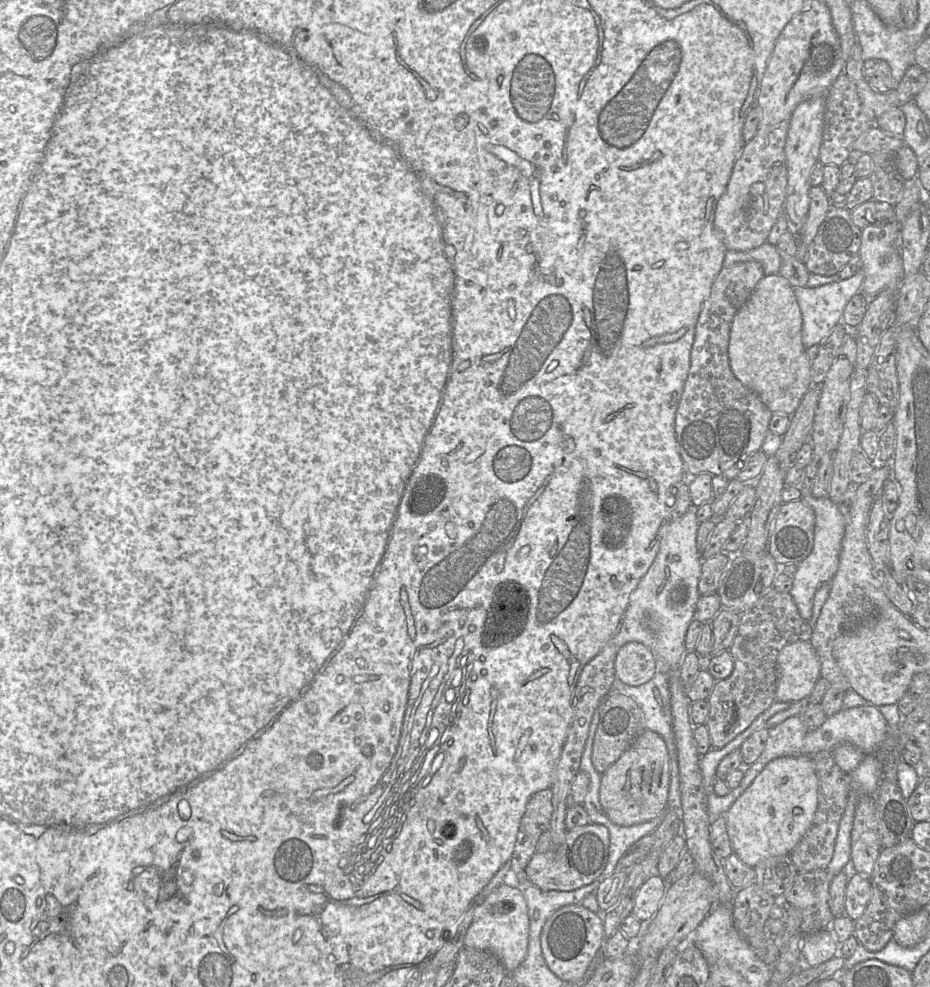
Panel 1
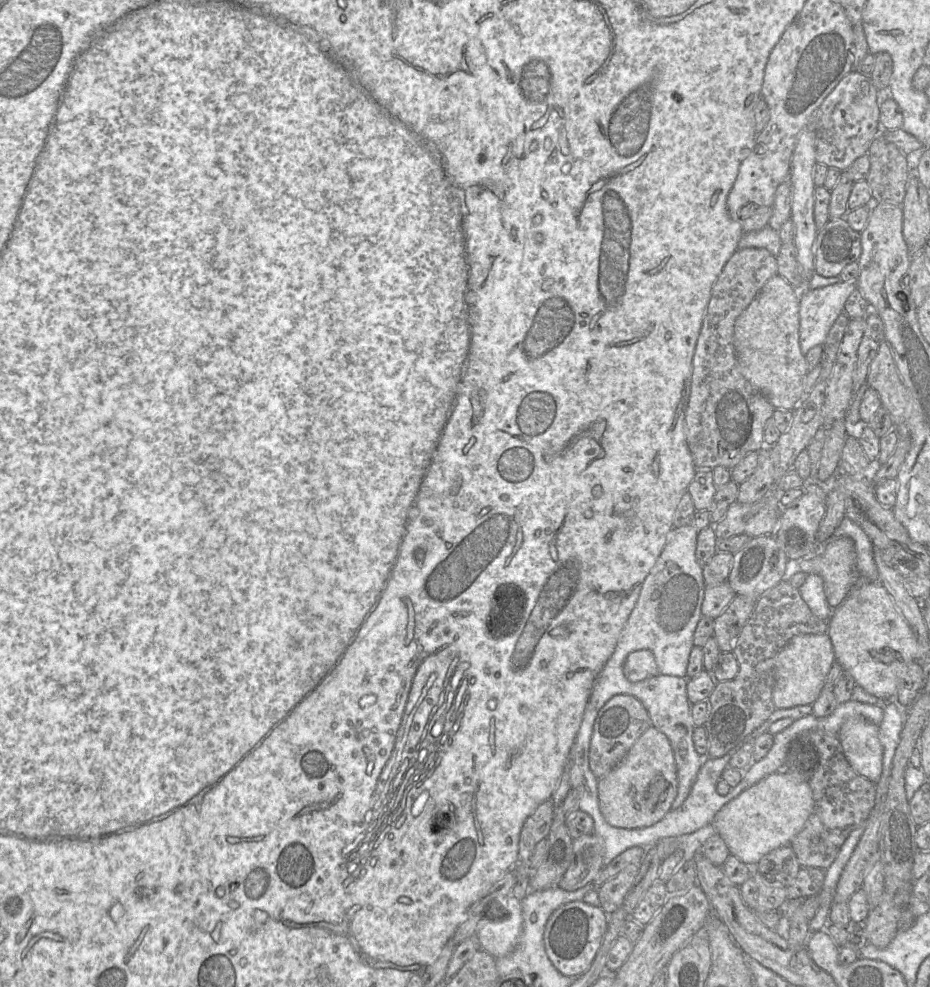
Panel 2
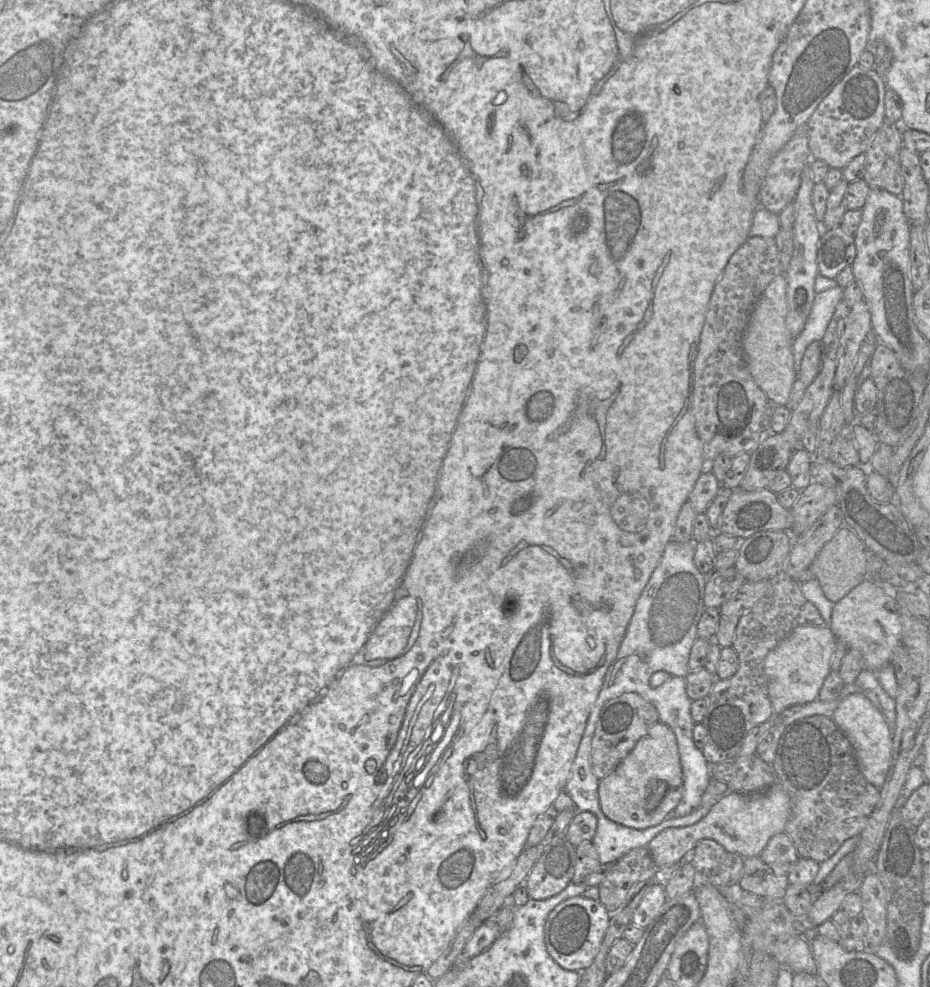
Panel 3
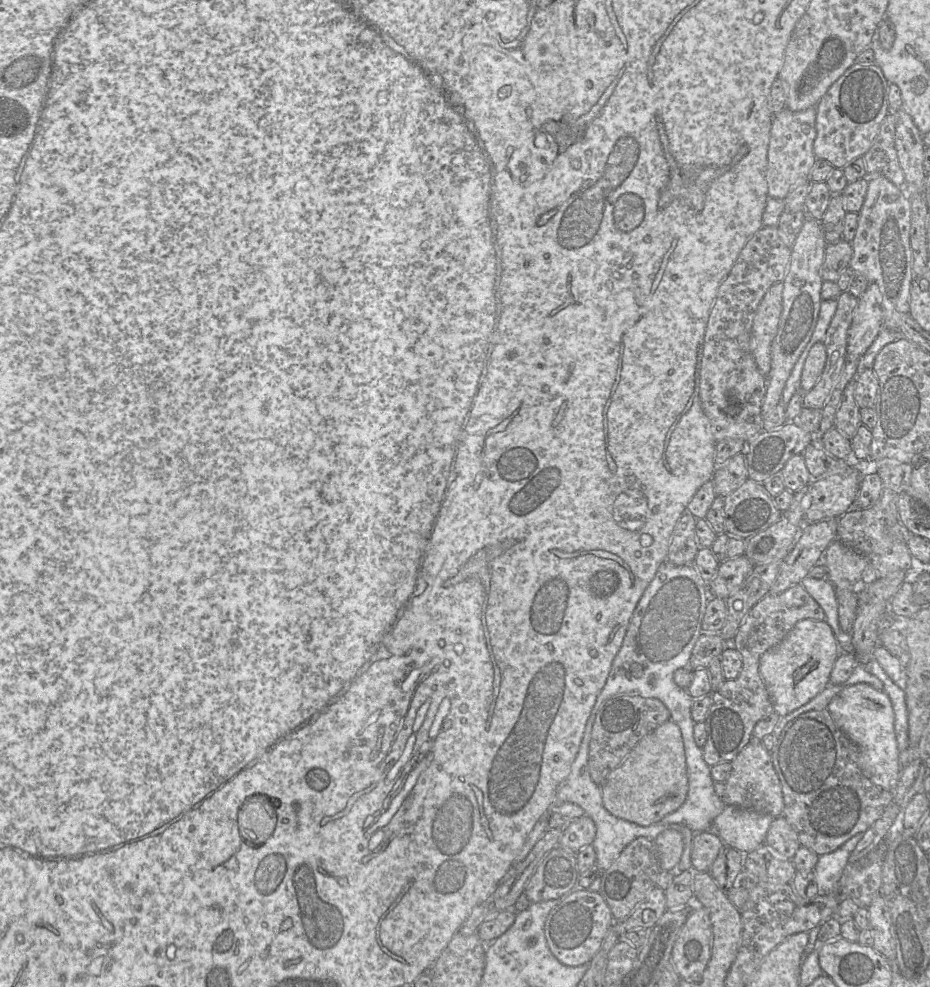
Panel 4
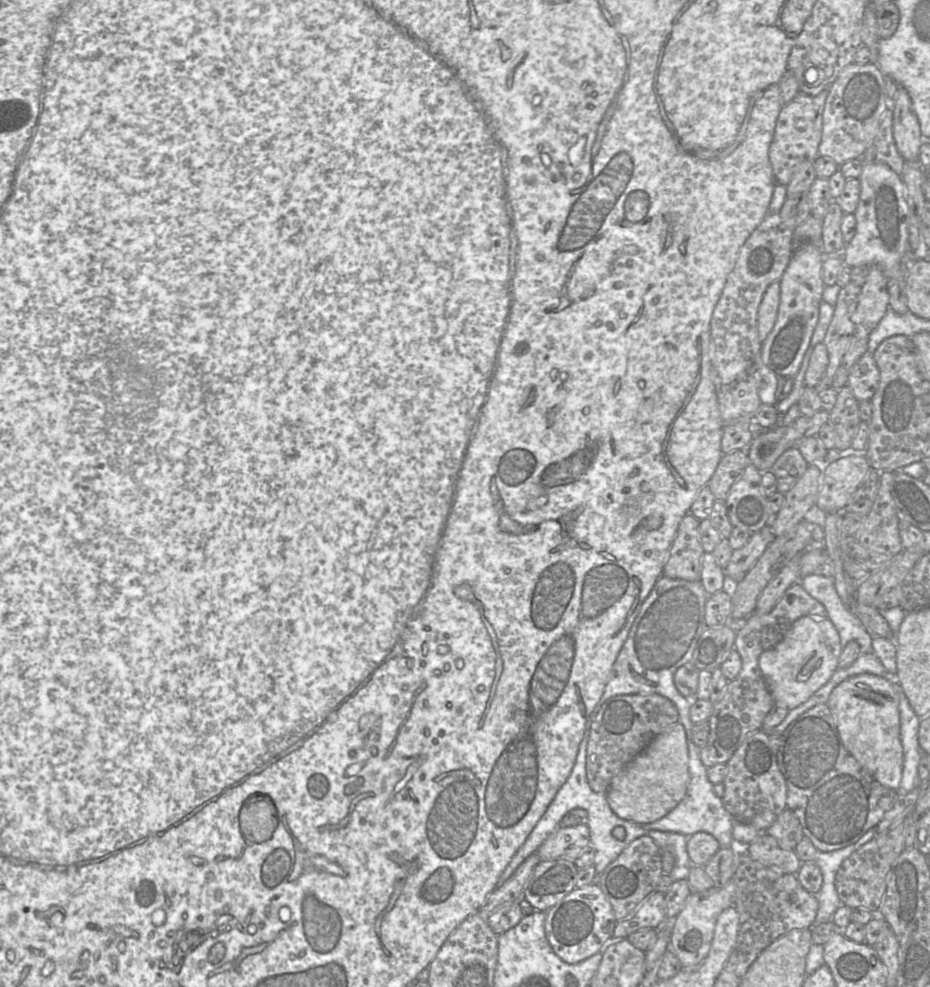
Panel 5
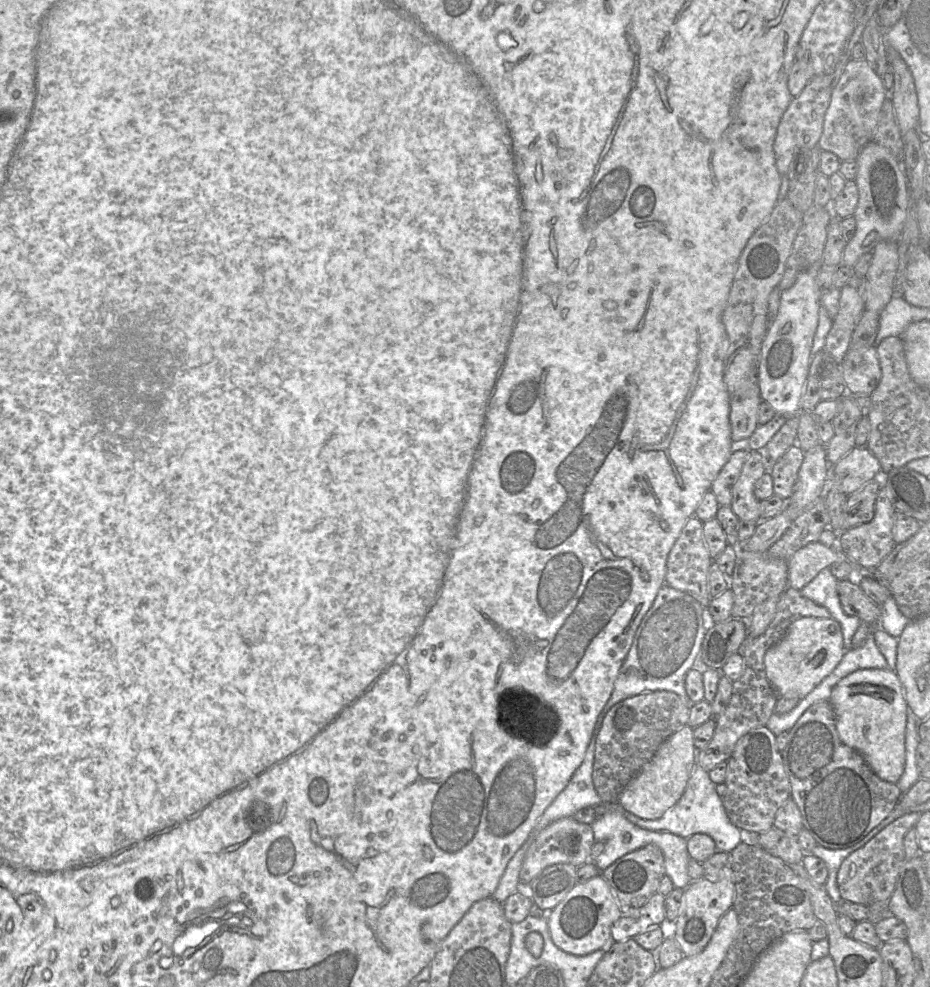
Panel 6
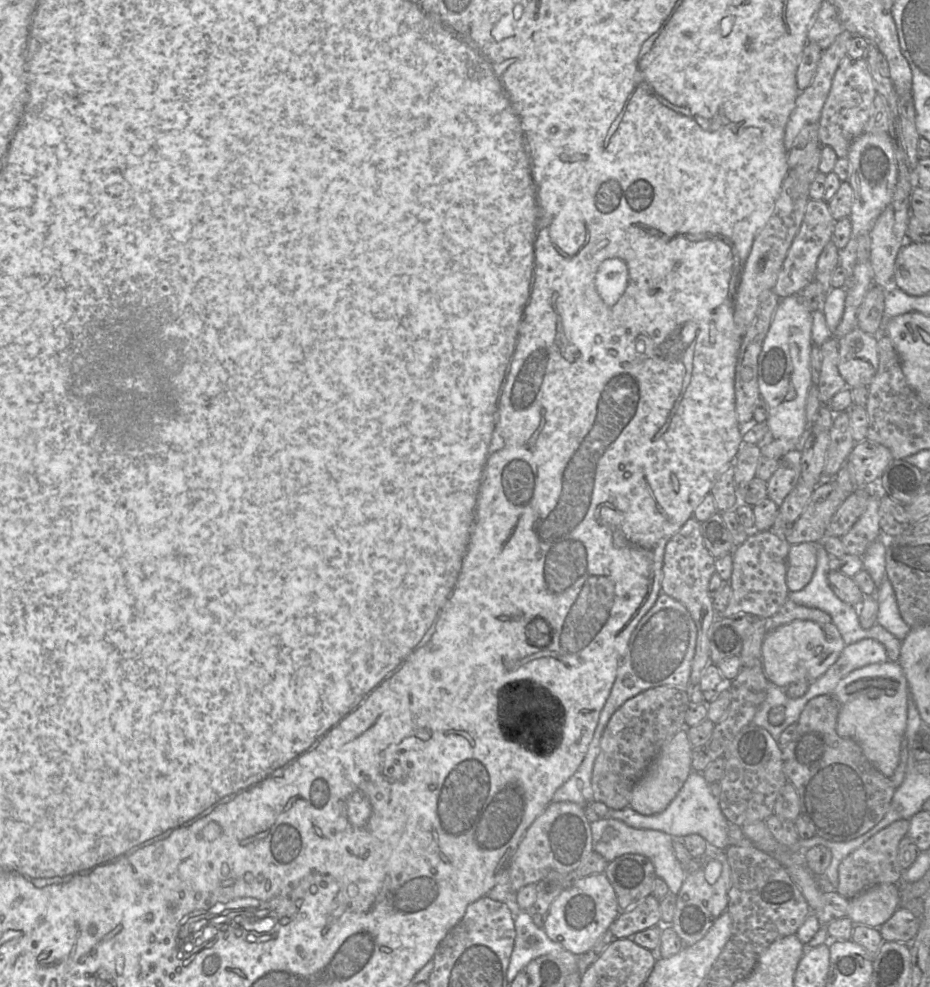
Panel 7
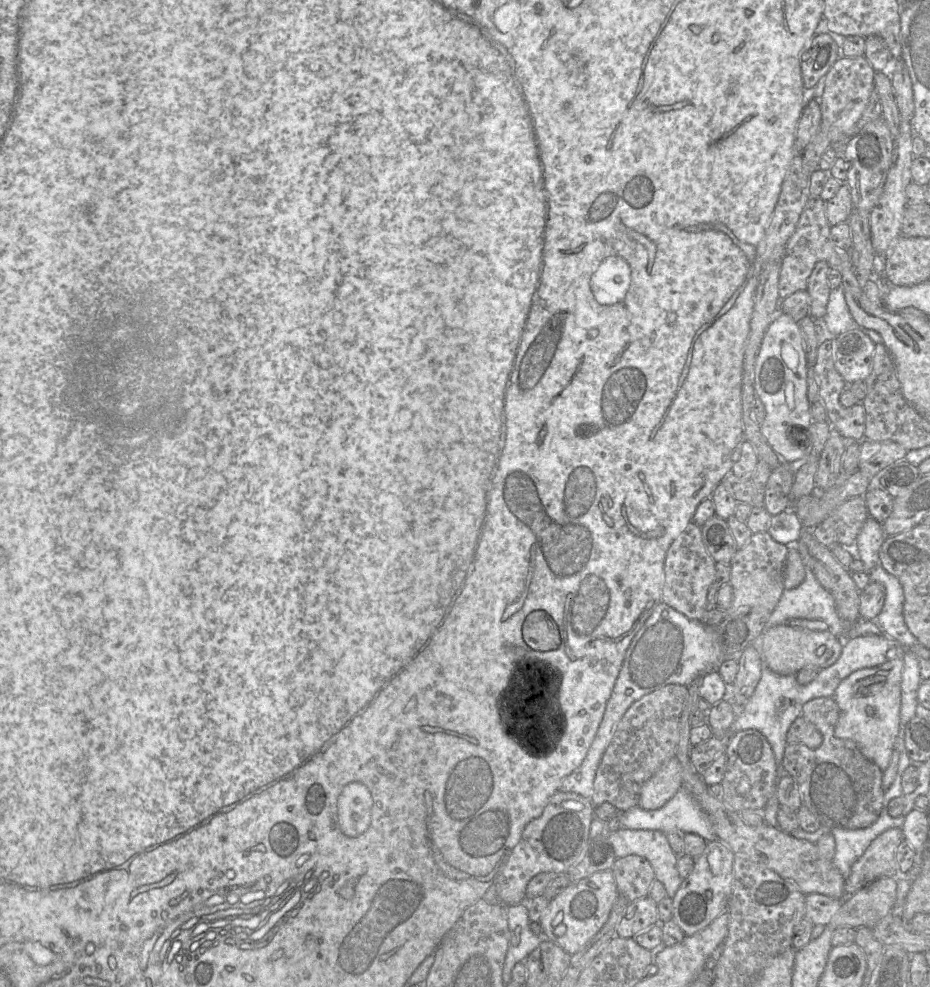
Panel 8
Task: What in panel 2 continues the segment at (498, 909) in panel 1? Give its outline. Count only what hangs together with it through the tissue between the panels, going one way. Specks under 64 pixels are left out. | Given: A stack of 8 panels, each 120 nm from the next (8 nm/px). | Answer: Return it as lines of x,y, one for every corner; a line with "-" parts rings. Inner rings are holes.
512,894
506,895
505,897
495,897
492,901
503,905
508,911
508,916
500,921
481,918
477,924
475,936
478,939
479,946
483,950
498,958
510,954
518,944
523,927
522,906
521,900
518,900

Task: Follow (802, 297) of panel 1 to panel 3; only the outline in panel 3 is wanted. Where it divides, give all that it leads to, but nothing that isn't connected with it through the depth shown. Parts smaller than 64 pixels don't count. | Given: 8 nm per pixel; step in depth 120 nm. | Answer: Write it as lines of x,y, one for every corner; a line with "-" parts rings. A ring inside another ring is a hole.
837,285
828,290
816,293
805,326
792,343
797,378
805,350
812,342
823,339
838,303
843,300
843,292
844,288

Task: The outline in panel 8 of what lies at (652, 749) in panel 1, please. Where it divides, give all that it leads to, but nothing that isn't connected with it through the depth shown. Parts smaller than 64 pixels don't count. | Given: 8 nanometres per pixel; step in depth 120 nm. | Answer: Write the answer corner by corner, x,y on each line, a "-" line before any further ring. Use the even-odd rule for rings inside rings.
676,756
668,759
643,785
638,805
655,810
665,805
682,787
681,765

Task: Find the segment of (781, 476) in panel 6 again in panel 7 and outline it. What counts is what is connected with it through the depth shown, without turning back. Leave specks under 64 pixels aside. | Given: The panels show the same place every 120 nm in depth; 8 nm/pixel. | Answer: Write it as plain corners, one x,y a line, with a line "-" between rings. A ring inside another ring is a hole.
794,446
779,460
778,467
767,482
767,498
778,507
798,484
801,474
801,452

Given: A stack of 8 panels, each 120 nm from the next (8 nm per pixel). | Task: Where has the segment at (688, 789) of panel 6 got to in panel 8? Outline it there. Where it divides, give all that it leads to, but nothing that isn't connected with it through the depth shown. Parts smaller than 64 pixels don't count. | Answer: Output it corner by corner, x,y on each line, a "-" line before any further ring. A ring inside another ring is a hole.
681,787
676,794
659,809
645,810
639,806
635,806
625,812
618,813
619,828
656,830
665,834
694,833
704,838
706,841
717,840
708,816
692,798
690,793
683,787

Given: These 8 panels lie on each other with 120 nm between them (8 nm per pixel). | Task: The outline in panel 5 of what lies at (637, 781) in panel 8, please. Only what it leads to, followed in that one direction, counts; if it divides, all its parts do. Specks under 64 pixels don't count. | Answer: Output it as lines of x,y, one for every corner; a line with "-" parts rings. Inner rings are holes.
623,694
608,699
591,725
587,743
586,776
591,789
606,795
612,779
657,735
678,720
675,704
659,694

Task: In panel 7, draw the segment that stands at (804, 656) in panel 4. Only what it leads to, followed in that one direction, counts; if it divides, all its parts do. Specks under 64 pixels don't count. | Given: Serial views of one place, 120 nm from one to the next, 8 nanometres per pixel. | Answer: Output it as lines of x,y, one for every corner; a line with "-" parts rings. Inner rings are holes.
794,620
767,632
761,648
761,661
766,678
774,685
786,688
797,681
814,681
838,659
845,643
832,623

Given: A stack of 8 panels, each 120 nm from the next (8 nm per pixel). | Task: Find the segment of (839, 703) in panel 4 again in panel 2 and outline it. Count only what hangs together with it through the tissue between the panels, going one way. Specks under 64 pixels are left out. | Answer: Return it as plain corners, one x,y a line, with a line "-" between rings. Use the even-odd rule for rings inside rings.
851,717
841,725
837,736
851,767
876,784
883,768
879,726
861,717

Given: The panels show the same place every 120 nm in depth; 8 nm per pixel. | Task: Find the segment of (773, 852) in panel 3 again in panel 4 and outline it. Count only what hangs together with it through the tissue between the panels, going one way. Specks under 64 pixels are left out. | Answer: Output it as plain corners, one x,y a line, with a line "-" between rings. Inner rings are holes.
782,815
773,819
764,844
779,858
788,860
793,859
796,851
801,846
795,829

